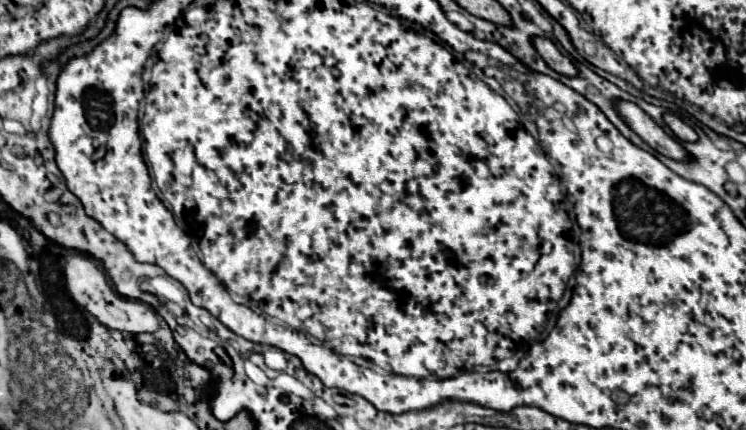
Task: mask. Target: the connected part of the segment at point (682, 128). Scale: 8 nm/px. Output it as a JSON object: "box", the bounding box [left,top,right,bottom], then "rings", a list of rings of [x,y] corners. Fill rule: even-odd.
{"box":[663,114,699,142],"rings":[[[665,114],[663,116],[663,120],[665,120],[665,124],[673,130],[673,134],[681,140],[681,142],[697,142],[699,140],[699,136],[697,136],[697,132],[691,128],[691,126],[687,126],[681,118],[677,118],[675,114]]]}

